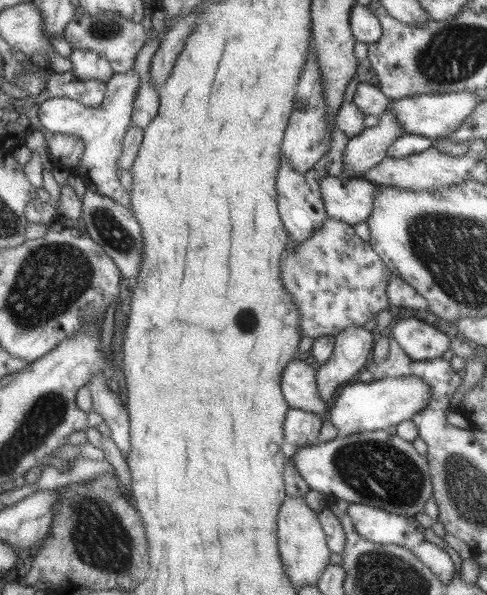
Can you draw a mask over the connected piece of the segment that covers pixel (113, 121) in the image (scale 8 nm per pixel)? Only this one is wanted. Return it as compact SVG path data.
M133 67L122 74L114 74L112 78L105 82L106 91L103 102L93 109L74 101L70 98L48 98L40 105L38 110L38 117L40 125L50 132L66 134L67 136L74 136L83 141L83 152L79 161L79 166L73 172L83 180L86 190L94 190L99 194L105 195L113 199L116 203L123 205L126 209L130 209L131 203L129 200L129 192L124 190L118 182L119 175L117 173L117 159L121 154L122 140L126 128L131 124L132 102L135 96L136 88L138 87L140 78L134 73Z

